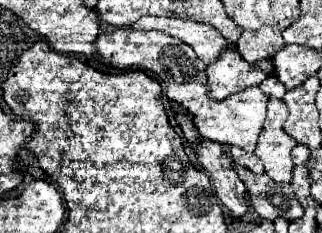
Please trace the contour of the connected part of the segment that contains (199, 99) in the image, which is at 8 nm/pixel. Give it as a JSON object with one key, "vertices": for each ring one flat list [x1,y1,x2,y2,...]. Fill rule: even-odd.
{"vertices":[[112,29,112,33,98,35,96,53,104,65,116,67,116,69,128,69,138,67,146,71,154,71,158,81,162,83,168,99,184,105,196,119,196,127,204,139,226,143,244,149,246,153,252,153,258,141,258,135,262,131,262,123,266,119,266,103,268,97,258,87,248,87,236,95,230,95,224,101,212,101,208,97,206,87,206,73,204,63,196,57,192,47,186,43,172,39,166,33,160,31,136,31,136,29]]}

